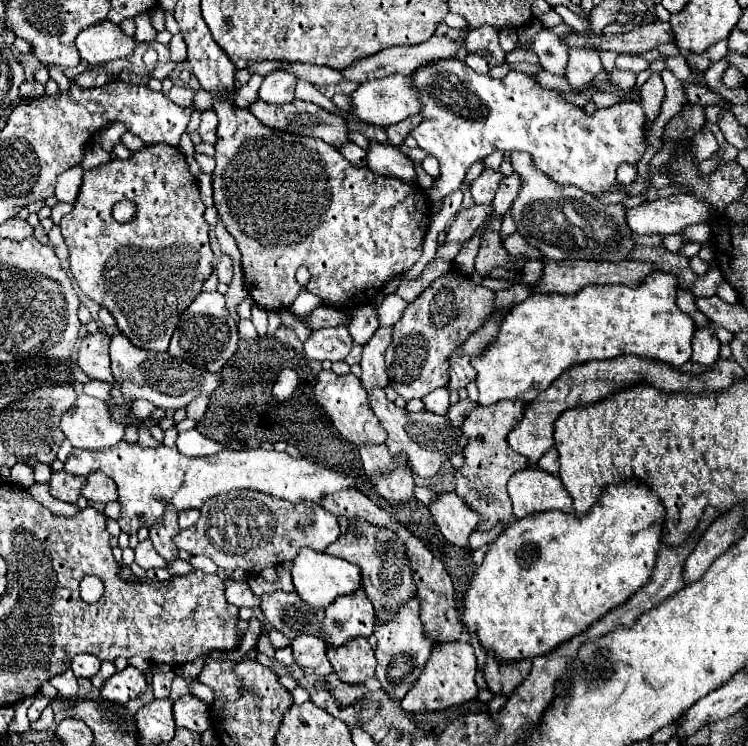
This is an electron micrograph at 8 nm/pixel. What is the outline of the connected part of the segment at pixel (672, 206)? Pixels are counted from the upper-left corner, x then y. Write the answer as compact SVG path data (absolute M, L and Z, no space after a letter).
M688 194L646 200L626 210L628 228L634 234L678 234L690 224L706 222L710 216L712 208Z

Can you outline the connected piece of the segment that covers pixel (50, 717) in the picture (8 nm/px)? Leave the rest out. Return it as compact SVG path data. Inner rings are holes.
M48 706L46 710L44 710L44 714L36 720L36 722L30 722L30 730L48 730L50 726L52 726L52 722L54 722L54 712L52 712L52 708Z

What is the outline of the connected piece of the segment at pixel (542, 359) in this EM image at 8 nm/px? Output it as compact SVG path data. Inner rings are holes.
M652 274L640 286L624 284L592 284L576 294L532 294L524 302L516 304L500 324L498 336L476 356L472 366L476 368L476 386L480 392L478 404L490 406L500 400L532 402L542 390L550 386L566 368L584 364L590 360L616 358L622 354L634 354L642 358L654 358L672 366L682 366L692 358L692 336L696 332L694 320L680 312L676 306L678 280L672 274Z

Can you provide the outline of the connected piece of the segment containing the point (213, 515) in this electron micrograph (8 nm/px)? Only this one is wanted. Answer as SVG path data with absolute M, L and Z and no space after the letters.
M232 490L228 494L220 494L204 502L204 506L200 508L200 520L192 528L180 530L180 534L174 538L174 544L190 554L202 554L212 558L218 564L218 568L224 570L242 568L248 574L260 574L268 566L292 560L302 546L314 550L326 550L332 542L338 540L338 536L340 528L336 516L324 510L322 506L312 506L312 502L294 504L282 498L272 498L270 494L260 494L256 490Z

